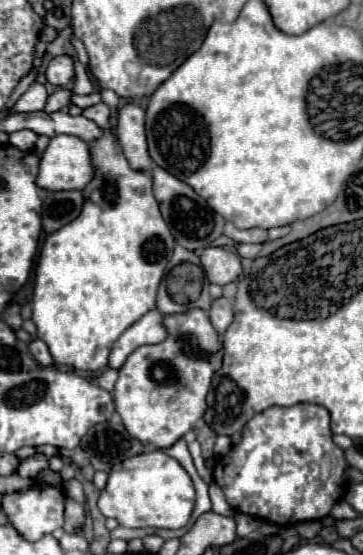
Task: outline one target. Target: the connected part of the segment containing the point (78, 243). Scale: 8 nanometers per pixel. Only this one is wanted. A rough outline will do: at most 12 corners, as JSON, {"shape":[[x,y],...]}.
{"shape":[[108,105],[94,179],[40,251],[32,321],[102,371],[156,307],[174,239]]}

